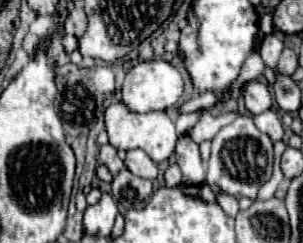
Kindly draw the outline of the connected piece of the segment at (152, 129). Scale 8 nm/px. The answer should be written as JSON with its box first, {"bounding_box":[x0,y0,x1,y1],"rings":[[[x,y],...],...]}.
{"bounding_box":[106,102,178,164],"rings":[[[116,102],[106,110],[106,132],[110,136],[110,144],[116,150],[140,148],[156,164],[168,160],[174,154],[174,146],[176,146],[176,140],[178,140],[174,122],[168,118],[166,112],[162,112],[162,114],[134,114],[122,102]]]}

